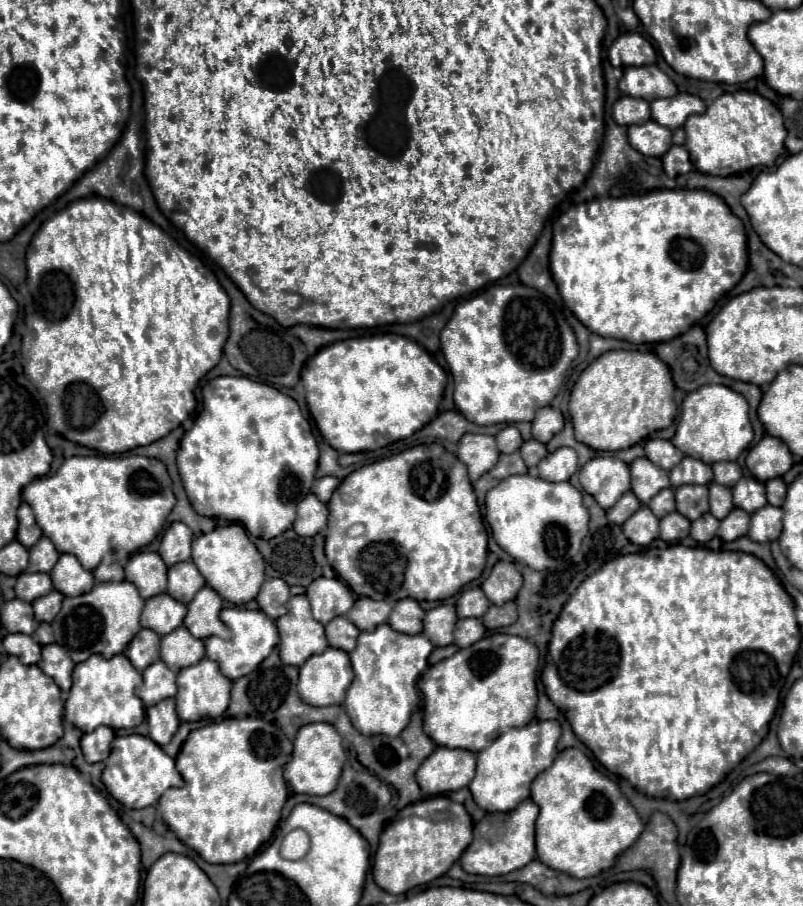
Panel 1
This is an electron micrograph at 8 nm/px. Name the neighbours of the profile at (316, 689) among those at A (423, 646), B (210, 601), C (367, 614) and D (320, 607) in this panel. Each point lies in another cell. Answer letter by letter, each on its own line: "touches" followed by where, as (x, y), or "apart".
A: touches (352, 679)
B: apart
C: apart
D: apart

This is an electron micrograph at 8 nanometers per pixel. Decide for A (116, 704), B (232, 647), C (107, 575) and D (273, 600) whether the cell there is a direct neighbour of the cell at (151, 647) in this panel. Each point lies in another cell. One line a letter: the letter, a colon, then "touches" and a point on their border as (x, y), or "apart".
A: touches (131, 663)
B: apart
C: apart
D: apart

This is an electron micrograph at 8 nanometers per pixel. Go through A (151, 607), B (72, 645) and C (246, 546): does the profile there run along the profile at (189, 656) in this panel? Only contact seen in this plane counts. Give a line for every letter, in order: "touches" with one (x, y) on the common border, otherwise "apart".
A: touches (171, 630)
B: apart
C: apart

